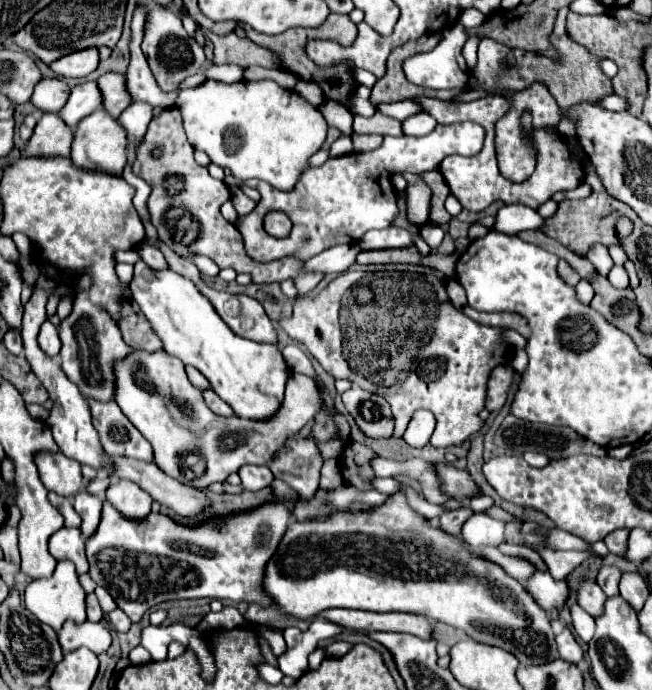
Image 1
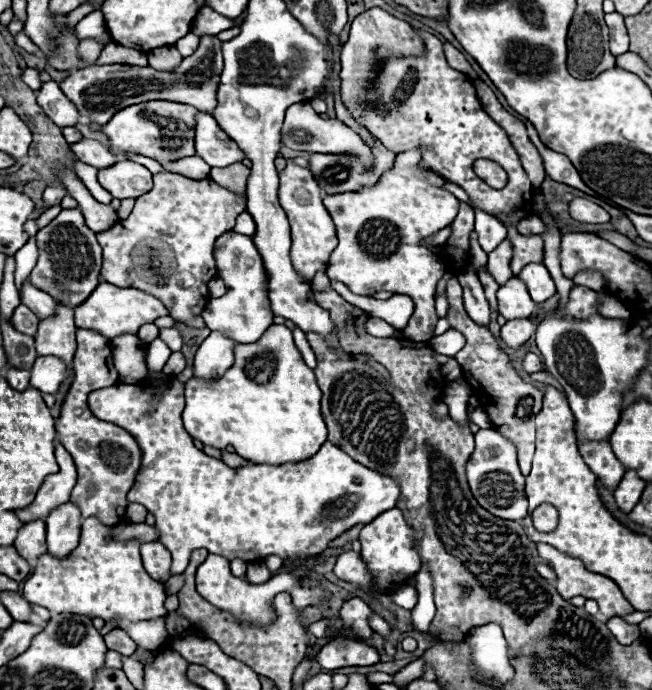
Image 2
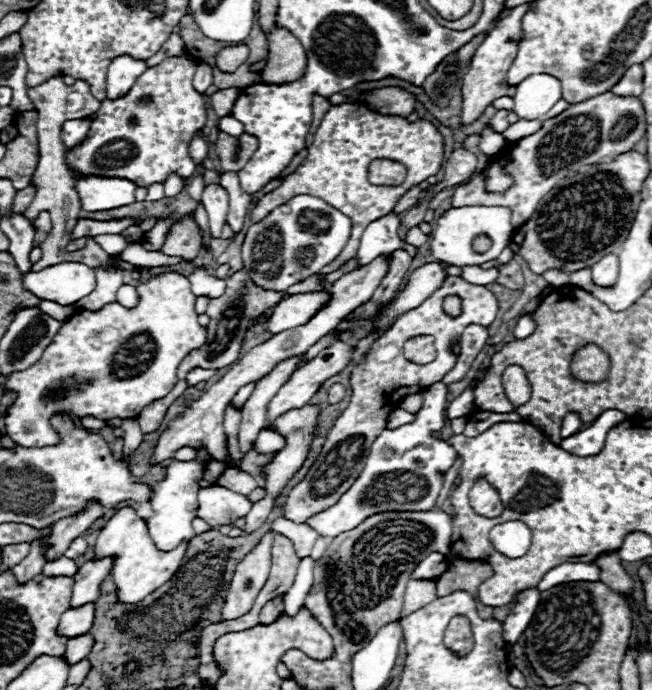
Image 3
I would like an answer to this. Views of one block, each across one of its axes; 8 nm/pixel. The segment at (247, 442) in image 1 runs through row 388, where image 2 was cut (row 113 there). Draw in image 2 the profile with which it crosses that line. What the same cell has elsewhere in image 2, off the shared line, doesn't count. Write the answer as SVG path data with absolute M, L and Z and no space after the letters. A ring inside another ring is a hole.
M150 100L132 104L116 116L108 124L104 124L104 134L110 138L110 150L114 154L134 152L158 162L168 162L184 156L194 156L194 136L196 136L196 108L188 104L176 104L166 100ZM298 102L292 104L286 110L286 118L282 124L282 146L292 148L292 150L306 150L306 152L324 152L324 154L354 154L360 156L362 162L370 168L372 166L372 152L370 148L360 140L360 136L356 132L352 132L348 126L344 126L338 120L324 120L320 118L320 114L316 114L312 110L310 104Z

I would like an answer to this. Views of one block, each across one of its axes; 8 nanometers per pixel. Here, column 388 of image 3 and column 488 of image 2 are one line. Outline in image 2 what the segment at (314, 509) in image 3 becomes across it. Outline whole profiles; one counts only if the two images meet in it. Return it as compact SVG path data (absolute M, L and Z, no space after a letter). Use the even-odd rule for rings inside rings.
M456 278L448 280L446 294L448 294L448 302L450 302L446 318L448 318L452 328L460 330L466 336L466 346L454 358L462 366L462 374L464 374L466 382L472 388L474 386L478 388L478 398L482 398L482 408L490 416L492 428L496 428L496 432L504 434L506 438L510 438L516 444L520 470L526 476L530 472L532 454L534 454L534 424L532 424L532 420L542 408L544 392L538 390L534 384L524 382L518 376L518 372L512 368L512 362L510 362L508 354L500 348L500 344L494 338L494 334L486 326L476 324L466 314L464 304L462 304L462 286L458 284Z

